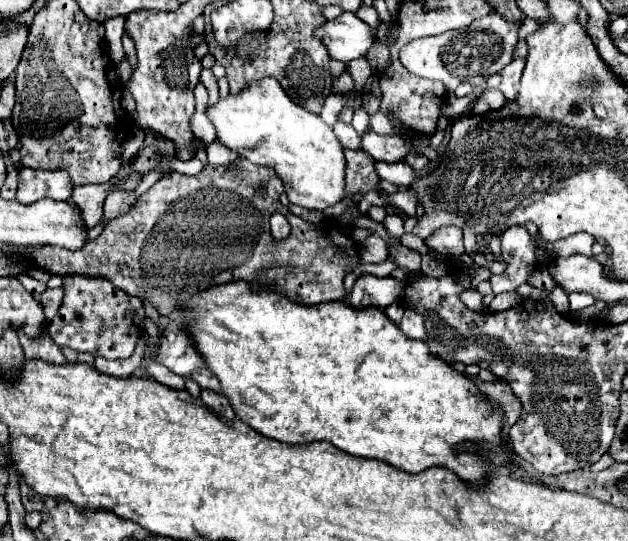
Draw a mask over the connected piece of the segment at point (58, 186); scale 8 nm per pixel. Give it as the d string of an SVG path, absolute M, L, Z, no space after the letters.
M21 168L21 182L17 190L17 200L21 204L33 204L41 198L69 200L73 184L69 174L61 170L41 170L41 168Z

